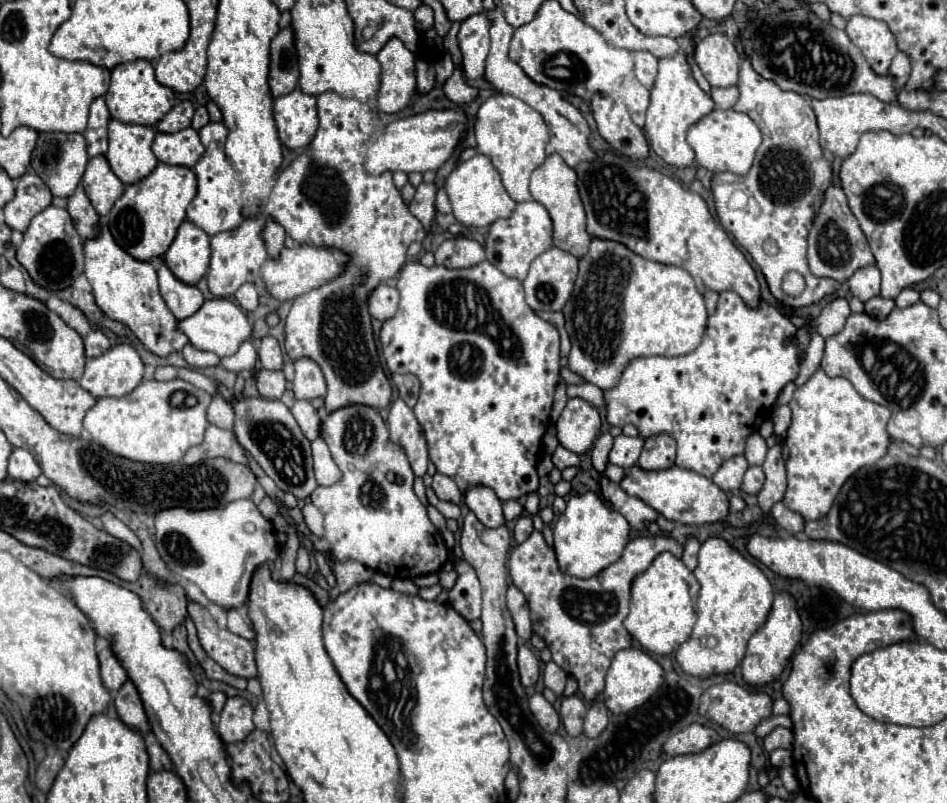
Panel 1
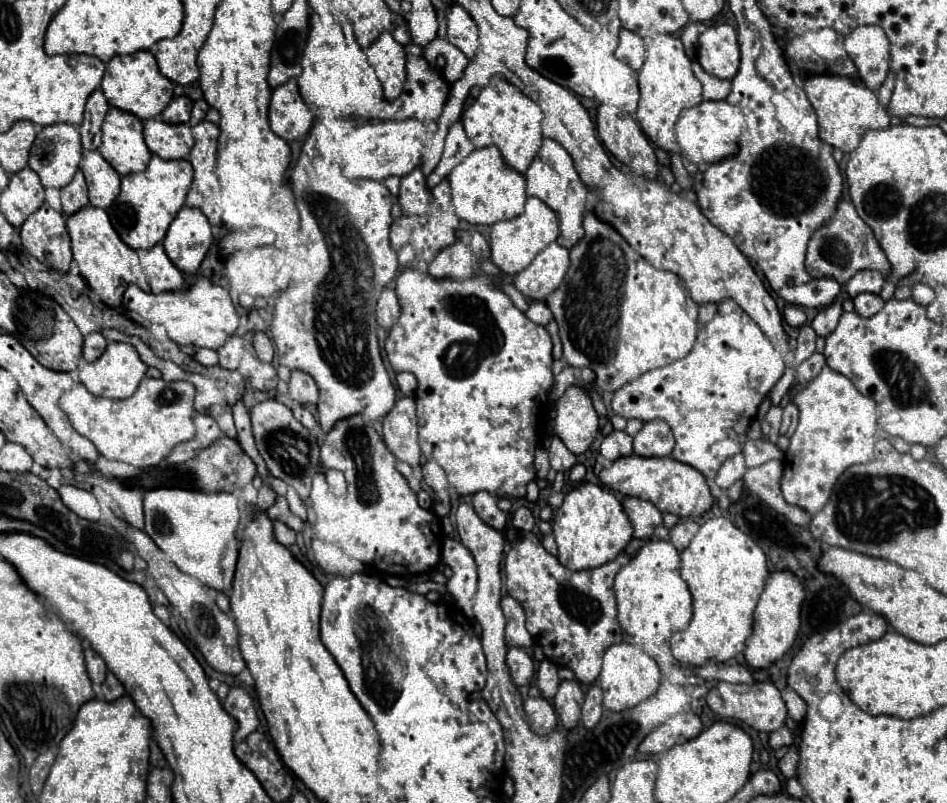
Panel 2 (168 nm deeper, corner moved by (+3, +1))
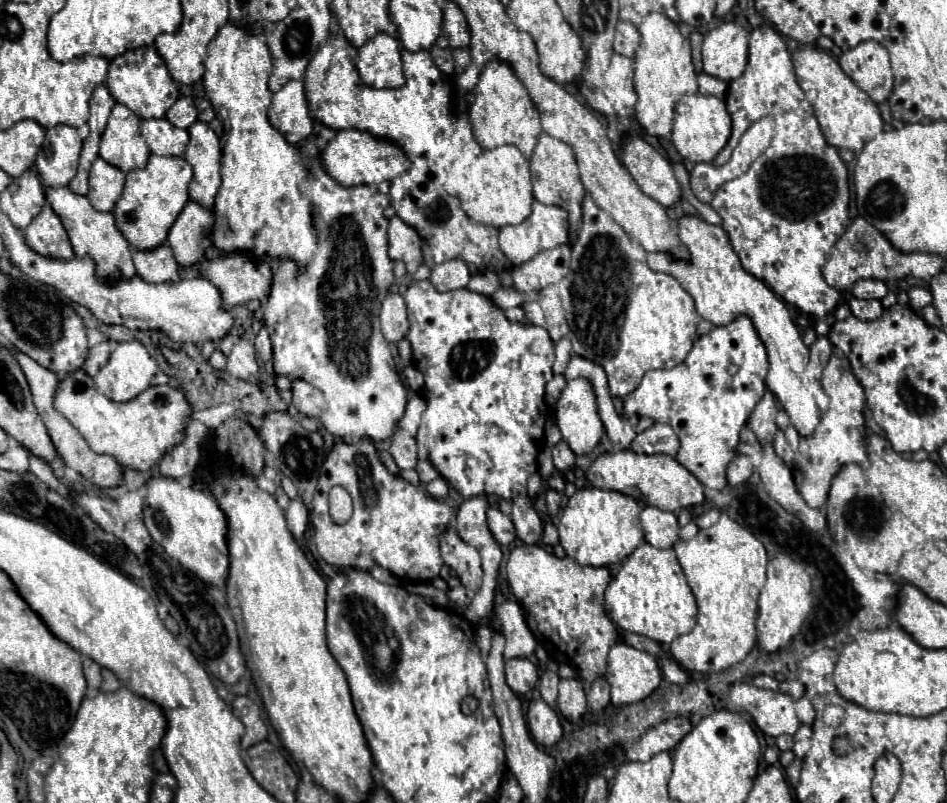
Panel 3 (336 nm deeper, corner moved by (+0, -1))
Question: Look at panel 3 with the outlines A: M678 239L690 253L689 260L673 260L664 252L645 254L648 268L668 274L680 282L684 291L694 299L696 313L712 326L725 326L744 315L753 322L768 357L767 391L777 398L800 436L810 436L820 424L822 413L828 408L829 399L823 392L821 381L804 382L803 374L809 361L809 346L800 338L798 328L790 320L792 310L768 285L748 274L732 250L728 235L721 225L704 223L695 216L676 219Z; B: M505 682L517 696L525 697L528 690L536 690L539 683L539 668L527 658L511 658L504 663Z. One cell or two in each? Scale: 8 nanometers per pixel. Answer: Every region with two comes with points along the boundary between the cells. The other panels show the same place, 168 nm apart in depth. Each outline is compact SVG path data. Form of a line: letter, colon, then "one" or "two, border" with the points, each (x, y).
A: one
B: one

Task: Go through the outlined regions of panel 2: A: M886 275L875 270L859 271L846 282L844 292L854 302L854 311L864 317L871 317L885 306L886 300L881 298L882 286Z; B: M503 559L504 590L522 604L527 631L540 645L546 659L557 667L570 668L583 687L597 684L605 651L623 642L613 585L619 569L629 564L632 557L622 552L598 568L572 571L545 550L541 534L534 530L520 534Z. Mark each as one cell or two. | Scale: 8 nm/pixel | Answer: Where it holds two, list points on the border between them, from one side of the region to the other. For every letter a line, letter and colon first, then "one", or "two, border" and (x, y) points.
A: two, border (879, 294), (865, 291), (851, 298)
B: one

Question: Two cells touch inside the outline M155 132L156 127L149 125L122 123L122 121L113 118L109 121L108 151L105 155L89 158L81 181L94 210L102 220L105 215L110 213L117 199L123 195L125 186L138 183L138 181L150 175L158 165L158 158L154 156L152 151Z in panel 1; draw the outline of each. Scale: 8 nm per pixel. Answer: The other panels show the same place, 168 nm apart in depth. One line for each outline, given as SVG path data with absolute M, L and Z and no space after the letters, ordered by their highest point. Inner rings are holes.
M113 119L108 124L108 151L105 153L114 175L125 186L138 183L154 171L158 158L152 151L156 127L122 123Z
M105 155L89 158L81 185L102 220L125 190L124 183L114 175Z

